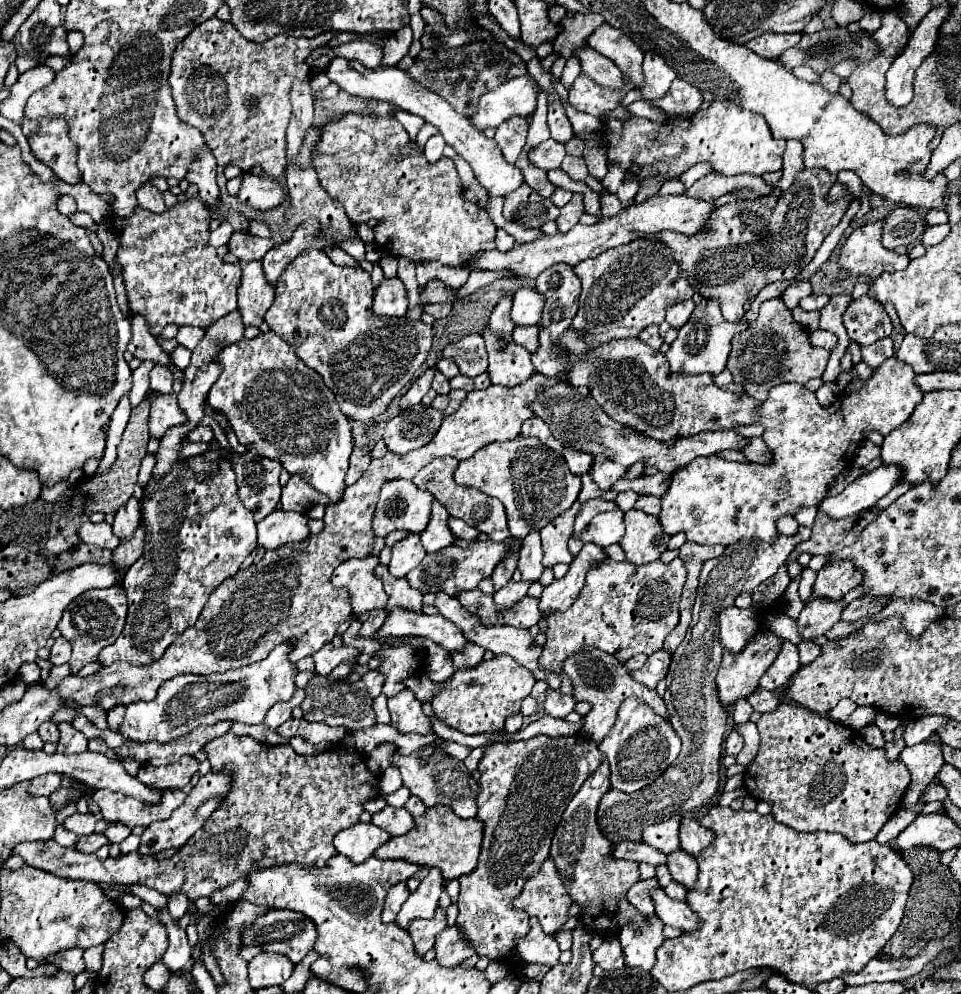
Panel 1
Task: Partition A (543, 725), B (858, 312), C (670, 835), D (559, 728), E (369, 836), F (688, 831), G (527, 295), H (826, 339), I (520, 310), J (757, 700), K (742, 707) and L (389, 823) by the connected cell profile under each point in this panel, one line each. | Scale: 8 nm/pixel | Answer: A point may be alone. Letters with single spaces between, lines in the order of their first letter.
A D
B
C
E
F
G I
H
J
K
L

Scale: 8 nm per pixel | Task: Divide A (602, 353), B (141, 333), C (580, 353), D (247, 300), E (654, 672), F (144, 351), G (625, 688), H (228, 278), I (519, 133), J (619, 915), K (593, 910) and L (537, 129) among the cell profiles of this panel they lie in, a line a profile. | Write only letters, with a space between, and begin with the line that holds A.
A C
B F
D
E
G
H
I
J K
L

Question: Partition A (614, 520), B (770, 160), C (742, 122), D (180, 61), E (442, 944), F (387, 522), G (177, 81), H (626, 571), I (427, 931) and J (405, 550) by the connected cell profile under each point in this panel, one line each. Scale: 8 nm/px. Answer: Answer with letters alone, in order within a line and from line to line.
A
B C
D G
E
F
H
I
J

